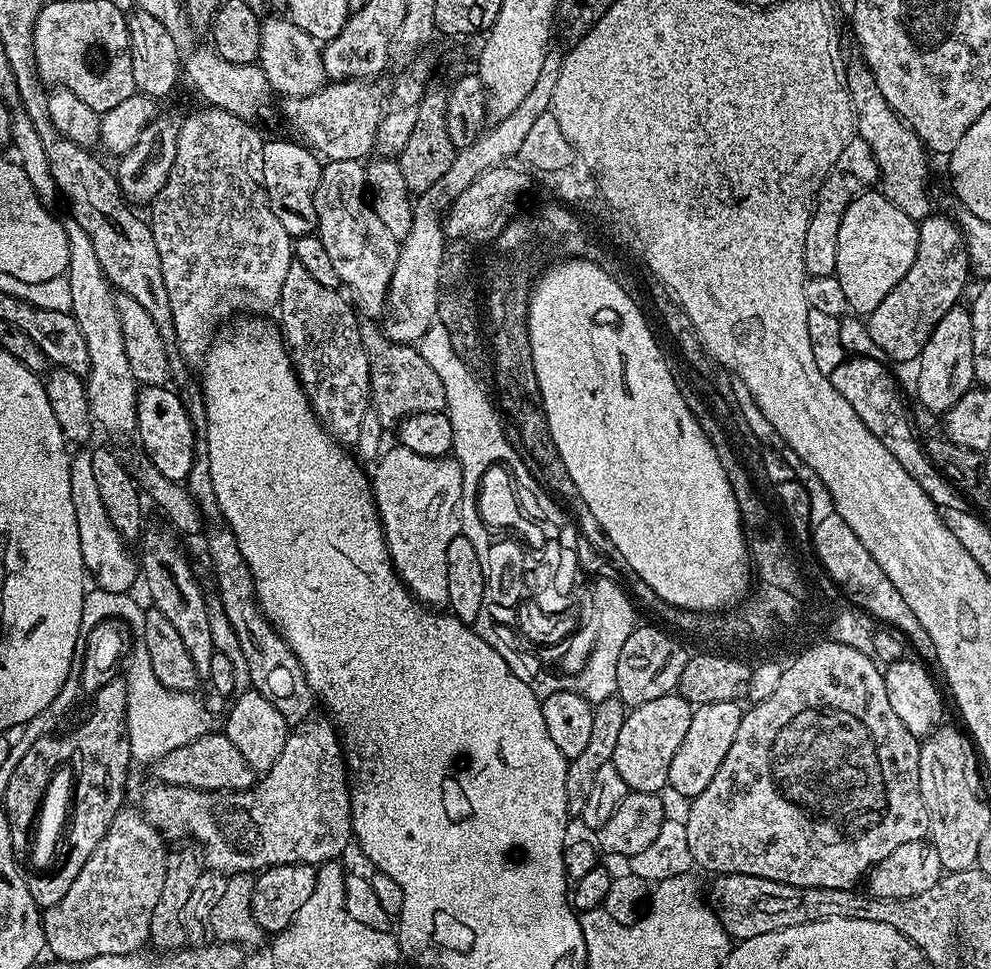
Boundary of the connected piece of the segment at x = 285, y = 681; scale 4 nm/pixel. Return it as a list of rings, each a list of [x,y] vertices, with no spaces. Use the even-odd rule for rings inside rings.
[[[180,358],[173,359],[170,364],[174,373],[176,384],[180,394],[182,406],[186,406],[186,414],[190,414],[190,422],[197,435],[194,446],[194,464],[190,466],[190,474],[186,481],[186,487],[196,507],[200,510],[200,517],[204,520],[206,537],[208,536],[208,560],[212,563],[212,576],[216,579],[215,595],[219,597],[222,610],[230,620],[230,626],[236,631],[238,643],[245,654],[249,674],[247,683],[266,698],[286,718],[289,726],[299,726],[313,715],[312,704],[314,697],[306,674],[288,643],[280,636],[280,632],[264,616],[260,609],[260,603],[256,601],[256,587],[250,574],[250,568],[246,566],[246,558],[242,558],[242,550],[238,550],[238,538],[230,530],[230,526],[224,521],[222,510],[218,506],[218,498],[214,494],[214,482],[210,478],[210,450],[208,449],[208,437],[204,435],[208,431],[206,422],[206,410],[204,409],[204,393],[201,385],[192,380],[187,380],[189,369],[185,361]]]

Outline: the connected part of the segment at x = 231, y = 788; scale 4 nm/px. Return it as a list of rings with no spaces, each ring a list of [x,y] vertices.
[[[220,730],[207,732],[178,750],[170,750],[170,754],[156,761],[154,771],[165,784],[175,784],[177,788],[200,788],[204,792],[245,792],[258,779],[257,773],[242,758],[238,746],[234,746],[234,742],[230,742]]]

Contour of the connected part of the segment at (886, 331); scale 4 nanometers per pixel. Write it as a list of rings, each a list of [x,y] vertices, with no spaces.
[[[933,214],[919,221],[918,254],[914,254],[914,266],[906,270],[906,278],[902,278],[902,282],[898,282],[898,286],[894,286],[894,290],[890,290],[890,294],[886,294],[886,298],[882,298],[876,309],[866,316],[870,338],[878,350],[889,361],[915,361],[930,334],[934,334],[934,326],[942,322],[942,314],[961,303],[960,295],[968,280],[968,251],[960,229],[944,214]]]

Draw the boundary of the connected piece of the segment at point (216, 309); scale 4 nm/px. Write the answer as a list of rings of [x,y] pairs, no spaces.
[[[201,106],[197,112],[192,112],[188,117],[180,120],[180,133],[178,134],[178,146],[174,154],[174,166],[170,166],[170,178],[166,178],[166,186],[156,195],[156,199],[150,205],[150,227],[154,234],[154,246],[158,246],[158,258],[162,258],[162,279],[166,282],[166,294],[170,296],[170,314],[172,315],[172,336],[180,347],[179,355],[189,365],[199,365],[212,345],[212,338],[221,327],[223,316],[236,312],[239,308],[244,310],[264,310],[279,305],[282,294],[282,282],[286,279],[286,273],[294,263],[294,238],[284,227],[278,218],[274,218],[274,210],[268,201],[268,195],[264,189],[262,178],[262,146],[265,142],[263,135],[259,136],[251,128],[249,121],[242,117],[228,113],[224,109],[211,106]]]

